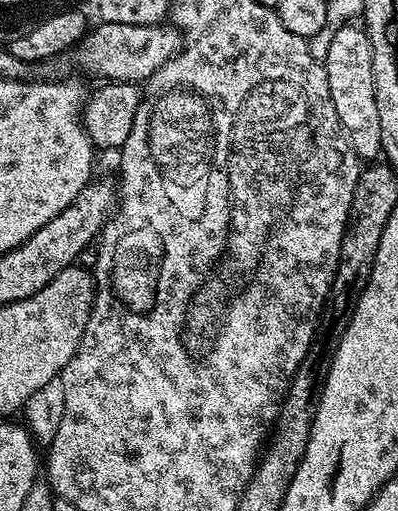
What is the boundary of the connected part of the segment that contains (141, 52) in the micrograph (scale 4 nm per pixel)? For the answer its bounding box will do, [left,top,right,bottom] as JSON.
[76,22,183,84]

